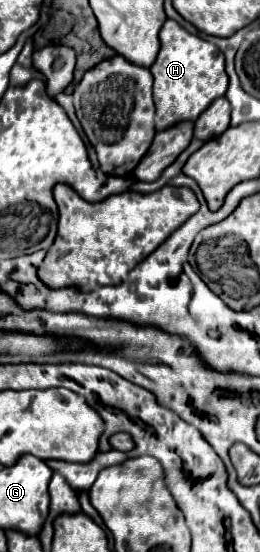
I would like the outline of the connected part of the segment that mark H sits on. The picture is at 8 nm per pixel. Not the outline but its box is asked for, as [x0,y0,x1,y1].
[151,19,227,131]

